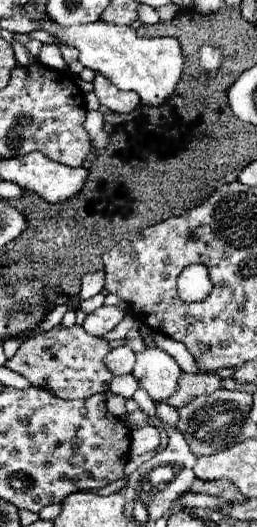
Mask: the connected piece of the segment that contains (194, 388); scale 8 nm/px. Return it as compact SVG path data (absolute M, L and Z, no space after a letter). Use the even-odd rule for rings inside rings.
M214 371L206 373L182 373L178 379L178 391L174 397L170 397L166 403L178 407L186 405L186 401L192 401L198 395L208 395L222 389L222 377Z

